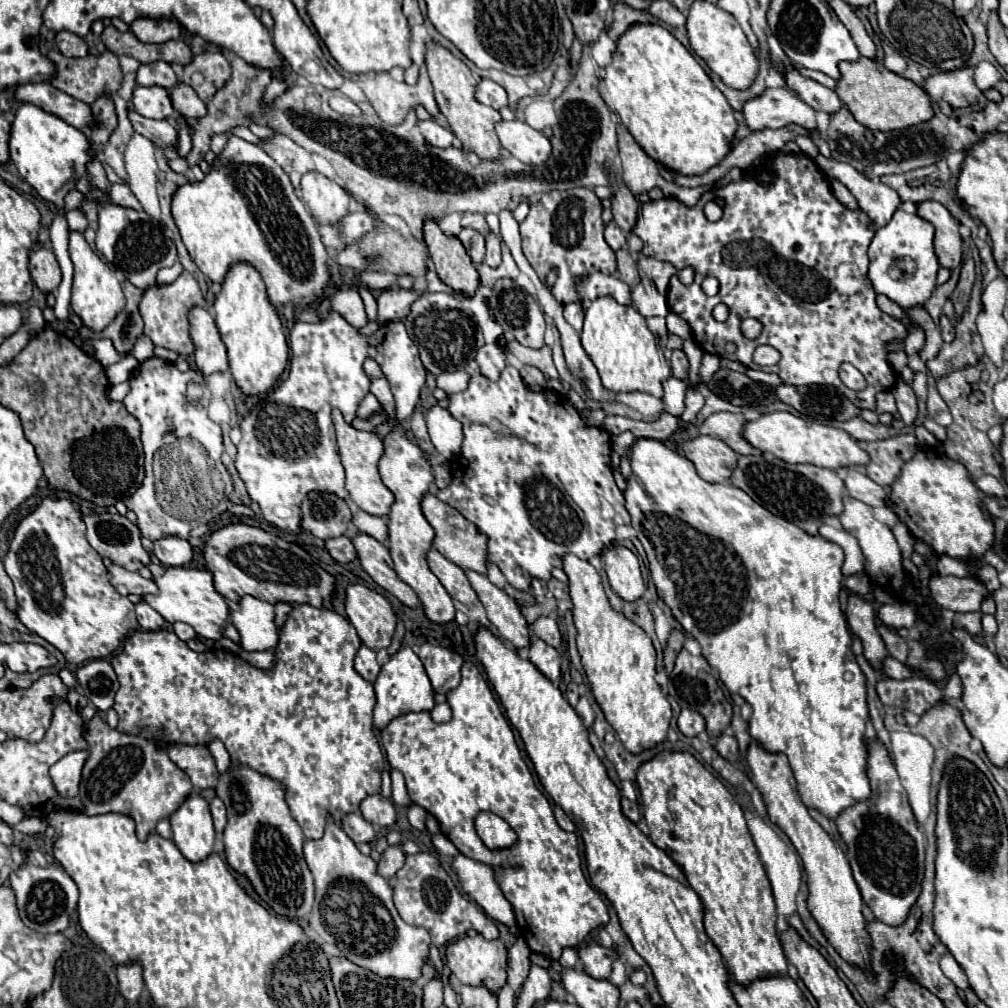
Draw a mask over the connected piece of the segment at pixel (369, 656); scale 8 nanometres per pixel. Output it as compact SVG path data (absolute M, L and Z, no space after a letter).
M361 646L357 656L355 656L355 670L367 680L367 682L375 682L375 678L379 676L381 666L377 664L375 652L367 646Z

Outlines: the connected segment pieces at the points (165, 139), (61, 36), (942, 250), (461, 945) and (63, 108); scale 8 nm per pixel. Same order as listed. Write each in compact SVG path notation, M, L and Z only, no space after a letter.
M129 110L129 120L135 132L149 138L157 148L167 150L171 146L177 146L177 130L167 120L149 120L141 114L135 114L135 110Z
M63 30L63 32L57 32L55 36L55 42L59 46L59 50L65 54L65 56L87 56L87 44L83 38Z
M923 202L919 204L917 214L935 226L935 252L939 264L947 270L961 266L963 240L959 234L959 224L949 210L939 202Z
M463 936L447 946L447 966L451 974L461 982L469 986L485 986L493 994L499 994L499 990L507 984L507 948L501 940L485 940L483 936Z
M47 82L23 84L15 90L15 98L43 108L45 112L51 112L51 114L63 118L67 124L71 124L75 128L89 130L95 126L95 118L93 118L89 104L79 102L77 98L71 98L69 94L63 94L61 90L57 90L55 86L51 86Z

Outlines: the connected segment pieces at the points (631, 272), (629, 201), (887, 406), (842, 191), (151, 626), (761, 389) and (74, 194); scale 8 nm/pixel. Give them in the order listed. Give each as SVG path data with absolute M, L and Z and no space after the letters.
M621 248L617 250L617 272L619 272L619 278L629 284L631 288L639 282L639 270L637 270L637 264L633 260L633 256L629 254L627 248Z
M621 184L619 192L615 192L613 200L611 200L611 210L613 210L613 220L617 222L617 226L631 234L631 230L635 228L635 218L639 212L639 202L635 200L635 196L631 194L631 190L627 190L627 186Z
M881 392L877 396L877 408L875 408L877 414L883 414L883 412L889 412L889 414L897 414L897 406L895 406L895 398L891 392Z
M831 180L831 190L833 190L833 194L835 194L845 206L849 206L849 208L857 208L857 202L855 202L853 194L851 194L839 180Z
M139 602L137 604L137 610L135 610L135 614L137 614L137 622L139 622L139 626L143 628L143 630L159 630L159 628L163 628L163 618L161 618L161 614L157 612L157 610L153 610L151 606L147 606L145 602Z
M725 368L717 370L707 386L713 394L733 402L735 406L765 406L777 400L771 386L753 382L745 374Z
M71 190L67 196L65 196L65 210L77 210L81 206L81 202L85 200L85 196L79 192L79 190Z

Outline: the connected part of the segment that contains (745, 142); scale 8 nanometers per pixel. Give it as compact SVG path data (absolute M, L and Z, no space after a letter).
M785 126L779 130L759 130L759 132L751 132L749 136L745 136L735 150L715 168L711 168L707 174L703 176L673 176L673 182L677 186L683 188L695 188L695 186L711 186L717 180L721 180L731 168L743 168L747 170L751 166L753 160L757 160L759 156L767 156L773 154L777 150L781 150L789 140L795 140L799 134L809 134L809 130L803 130L801 126Z

